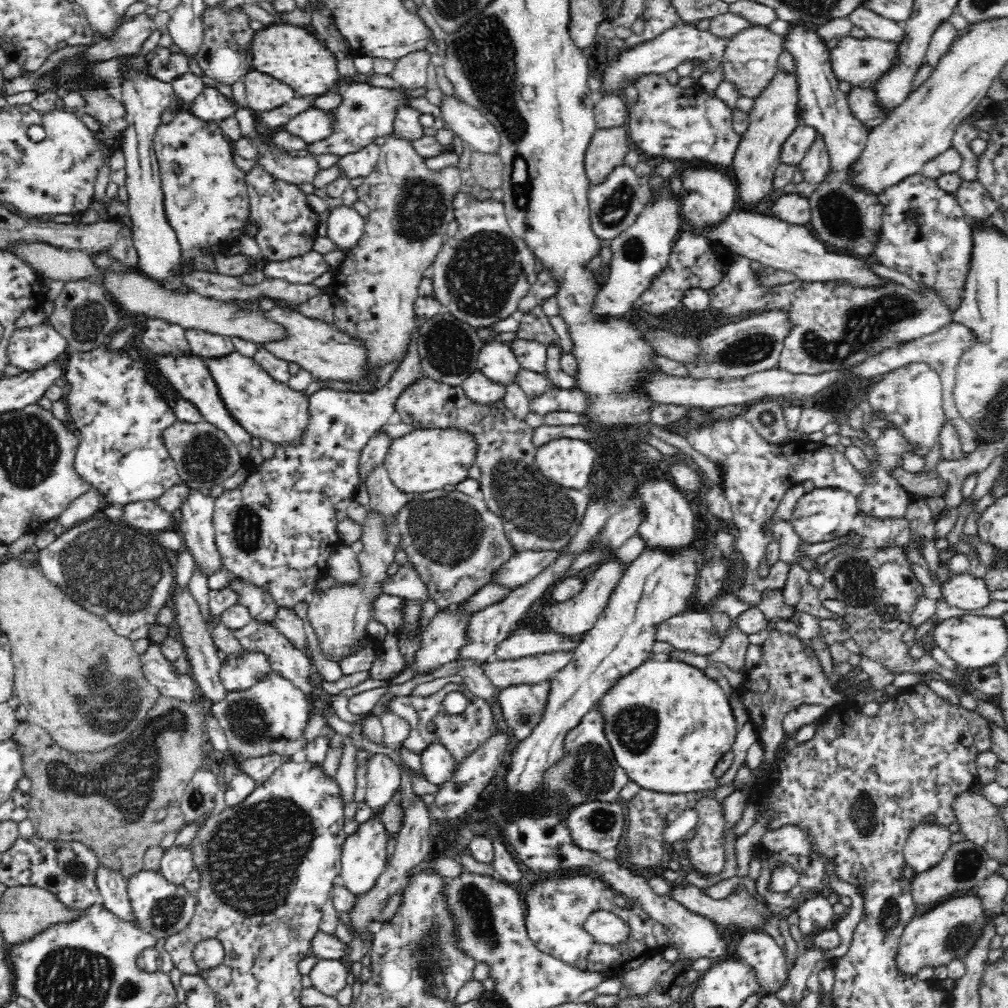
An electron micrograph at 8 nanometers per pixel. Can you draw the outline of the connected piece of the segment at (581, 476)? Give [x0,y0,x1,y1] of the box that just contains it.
[535,438,596,490]

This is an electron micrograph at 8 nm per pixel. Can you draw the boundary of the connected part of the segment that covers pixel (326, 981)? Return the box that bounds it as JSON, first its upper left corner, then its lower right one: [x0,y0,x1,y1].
[308,959,347,997]

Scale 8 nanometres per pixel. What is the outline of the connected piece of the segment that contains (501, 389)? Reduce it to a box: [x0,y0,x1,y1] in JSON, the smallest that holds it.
[462,368,510,404]

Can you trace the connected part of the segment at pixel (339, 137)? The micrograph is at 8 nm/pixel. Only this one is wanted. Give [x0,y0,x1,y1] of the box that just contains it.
[306,83,428,157]

